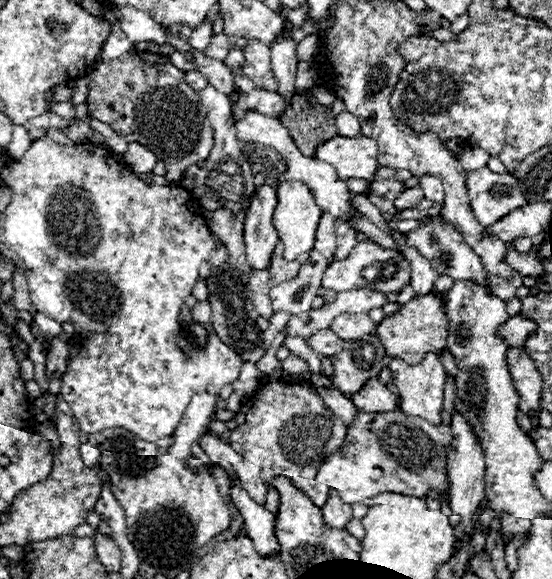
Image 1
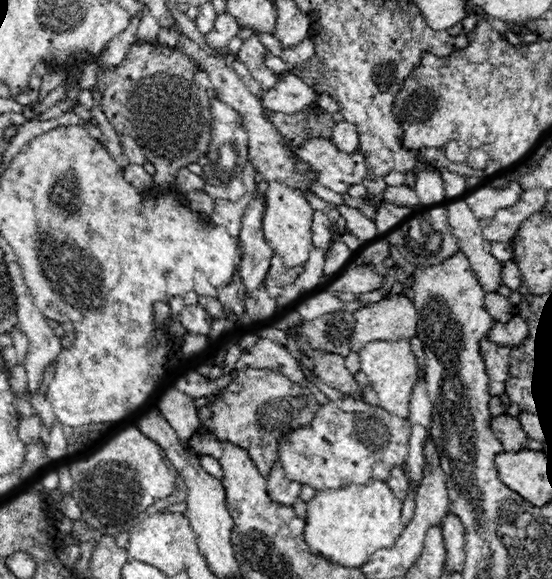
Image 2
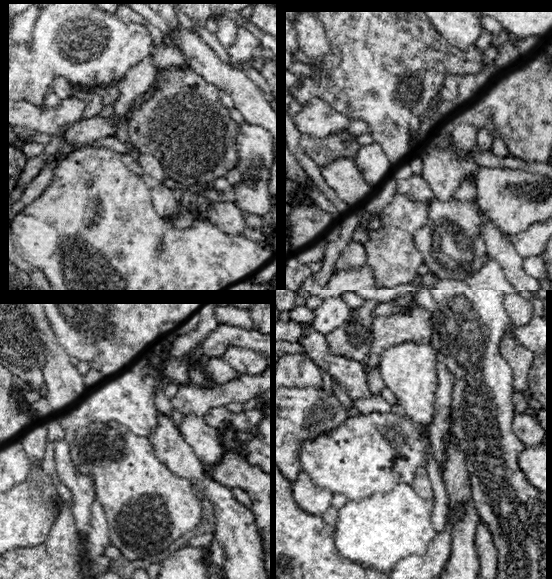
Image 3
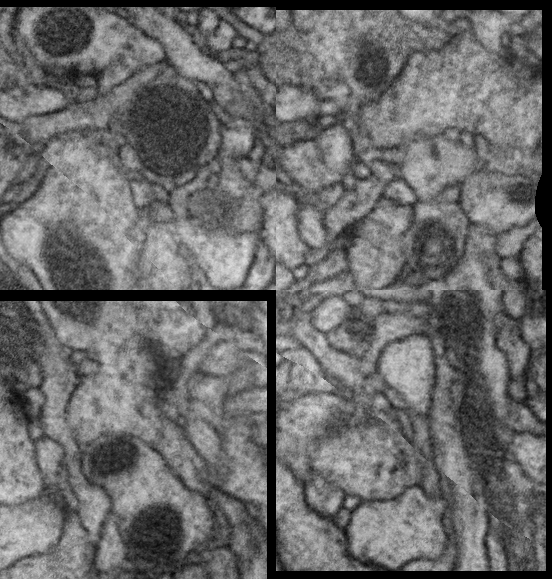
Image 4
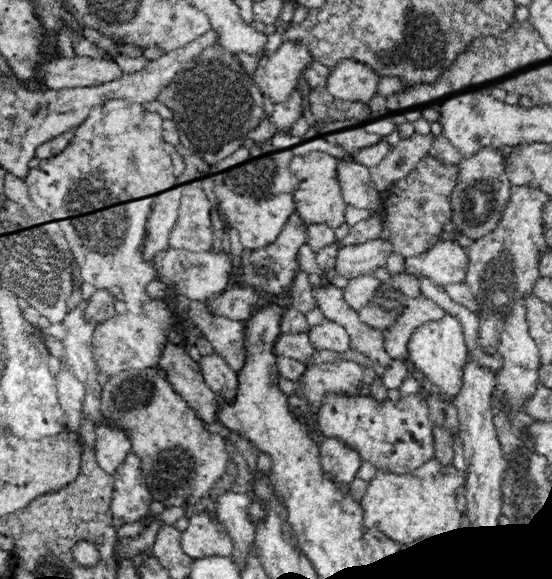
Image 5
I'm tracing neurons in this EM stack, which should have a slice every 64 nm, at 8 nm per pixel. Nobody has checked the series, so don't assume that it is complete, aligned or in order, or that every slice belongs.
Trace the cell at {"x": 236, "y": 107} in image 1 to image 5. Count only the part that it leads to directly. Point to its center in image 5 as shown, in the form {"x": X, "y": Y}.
{"x": 350, "y": 81}

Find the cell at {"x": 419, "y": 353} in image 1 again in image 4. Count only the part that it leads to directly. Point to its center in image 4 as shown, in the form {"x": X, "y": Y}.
{"x": 389, "y": 327}

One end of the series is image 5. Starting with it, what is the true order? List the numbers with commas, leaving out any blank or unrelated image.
5, 4, 3, 2, 1

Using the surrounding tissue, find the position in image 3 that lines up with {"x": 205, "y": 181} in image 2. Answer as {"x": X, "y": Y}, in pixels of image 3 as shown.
{"x": 231, "y": 196}

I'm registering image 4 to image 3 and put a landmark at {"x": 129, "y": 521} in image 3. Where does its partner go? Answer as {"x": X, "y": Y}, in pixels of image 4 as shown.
{"x": 141, "y": 534}

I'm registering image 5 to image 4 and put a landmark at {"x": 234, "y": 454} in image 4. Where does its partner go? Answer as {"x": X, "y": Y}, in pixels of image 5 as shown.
{"x": 254, "y": 399}

